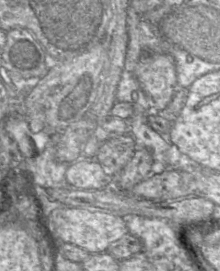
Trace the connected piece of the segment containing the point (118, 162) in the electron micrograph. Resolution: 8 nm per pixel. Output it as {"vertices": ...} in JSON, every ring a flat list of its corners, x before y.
{"vertices":[[128,133,103,142,98,149,95,159,107,173,117,177,131,160,136,149,135,139]]}

